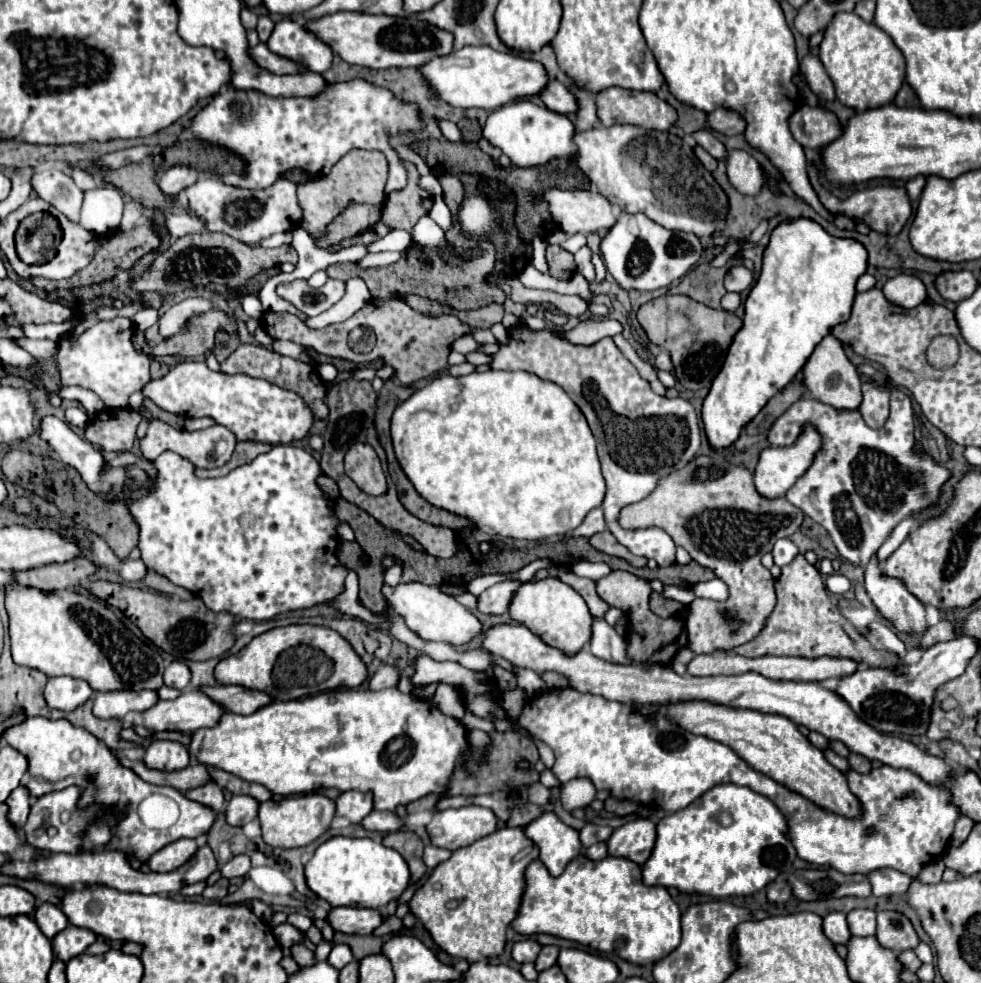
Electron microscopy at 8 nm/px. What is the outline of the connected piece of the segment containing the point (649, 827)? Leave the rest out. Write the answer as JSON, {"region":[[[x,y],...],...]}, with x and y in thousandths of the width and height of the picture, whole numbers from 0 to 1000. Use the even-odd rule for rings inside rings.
{"region":[[[661,832],[642,834],[628,842],[620,852],[620,869],[634,871],[648,879],[656,879],[669,857],[669,838]]]}

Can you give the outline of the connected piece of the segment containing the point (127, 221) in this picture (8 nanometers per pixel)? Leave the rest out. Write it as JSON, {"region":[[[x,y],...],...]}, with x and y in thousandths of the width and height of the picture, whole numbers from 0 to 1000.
{"region":[[[128,205],[128,212],[126,212],[126,224],[122,226],[122,236],[130,236],[133,232],[137,232],[139,226],[143,226],[147,222],[147,214],[143,210],[139,210],[137,205]]]}

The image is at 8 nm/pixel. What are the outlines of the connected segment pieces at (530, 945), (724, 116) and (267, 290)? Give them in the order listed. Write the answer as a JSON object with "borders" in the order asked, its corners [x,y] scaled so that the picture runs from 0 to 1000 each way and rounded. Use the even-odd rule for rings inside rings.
{"borders":[[[[542,954],[530,956],[530,958],[526,958],[524,964],[522,964],[522,975],[524,975],[526,979],[530,979],[530,981],[534,981],[534,979],[544,979],[546,973],[548,973],[548,968],[550,968],[550,964],[552,964],[552,962],[550,962],[546,956],[542,956]]],[[[732,110],[732,112],[728,112],[720,118],[720,128],[728,134],[734,134],[734,136],[740,136],[740,138],[750,138],[750,136],[758,134],[760,124],[754,120],[754,116]]],[[[283,281],[281,283],[275,283],[271,289],[269,289],[269,293],[265,295],[265,307],[267,307],[267,311],[269,311],[269,315],[273,317],[273,315],[279,315],[279,317],[298,317],[300,321],[306,321],[308,326],[312,326],[314,321],[310,319],[310,317],[306,317],[304,313],[300,313],[298,309],[294,309],[290,303],[285,303],[281,297],[279,297],[279,293],[281,293],[281,289],[283,289]]]]}

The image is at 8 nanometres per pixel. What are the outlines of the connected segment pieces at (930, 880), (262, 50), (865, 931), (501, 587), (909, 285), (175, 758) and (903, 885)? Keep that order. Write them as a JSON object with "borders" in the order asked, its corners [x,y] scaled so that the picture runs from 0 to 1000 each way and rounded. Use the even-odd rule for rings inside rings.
{"borders":[[[[956,875],[956,877],[950,877],[944,883],[940,883],[940,887],[934,891],[934,895],[938,895],[940,899],[954,899],[954,897],[958,897],[960,887],[962,887],[962,877]]],[[[263,45],[259,49],[253,49],[253,55],[257,57],[257,61],[267,69],[267,71],[273,71],[277,75],[302,75],[302,73],[312,73],[310,67],[298,63],[298,61],[292,61],[292,59],[285,59],[281,55],[277,55],[273,51],[271,45]]],[[[875,924],[862,930],[864,944],[871,952],[889,952],[893,948],[893,928],[885,924]]],[[[516,590],[516,592],[510,592],[510,594],[504,594],[504,596],[495,598],[489,604],[487,621],[493,623],[493,625],[516,625],[520,608],[522,608],[522,604],[528,596],[530,596],[530,592]]],[[[917,279],[913,283],[907,283],[901,293],[901,301],[905,307],[919,313],[934,313],[944,305],[944,293],[934,281]]],[[[155,753],[151,757],[147,775],[151,781],[159,783],[183,783],[194,777],[192,761],[177,753]]],[[[901,883],[885,889],[885,895],[889,899],[889,909],[891,911],[909,911],[909,909],[924,909],[928,903],[928,897],[932,891],[922,891],[919,887]]]]}

